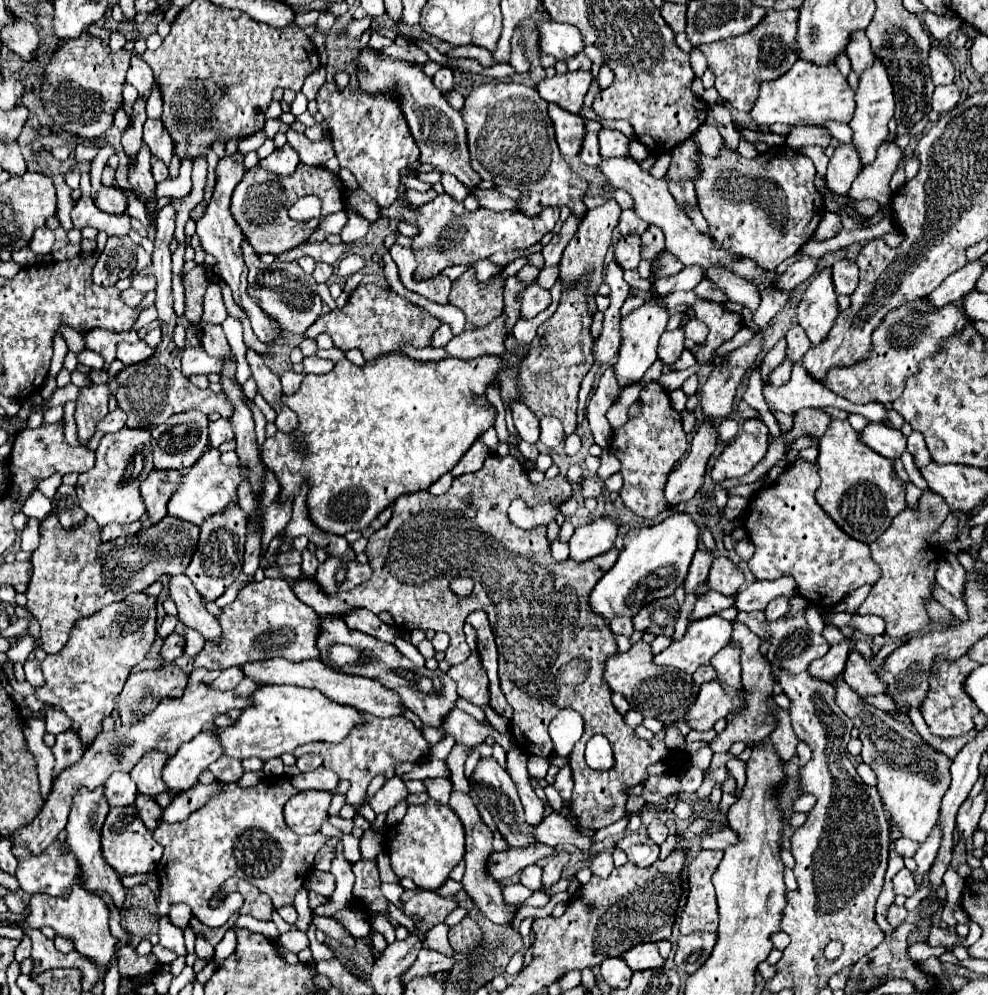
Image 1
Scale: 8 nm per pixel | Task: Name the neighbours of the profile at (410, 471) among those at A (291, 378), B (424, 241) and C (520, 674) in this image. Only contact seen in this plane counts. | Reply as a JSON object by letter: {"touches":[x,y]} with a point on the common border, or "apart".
{"A":{"touches":[297,389]},"B":"apart","C":{"touches":[408,493]}}

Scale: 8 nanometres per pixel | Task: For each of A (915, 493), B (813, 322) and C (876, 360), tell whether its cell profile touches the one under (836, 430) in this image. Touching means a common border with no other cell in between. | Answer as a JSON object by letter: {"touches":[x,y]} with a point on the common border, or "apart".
{"A":{"touches":[905,495]},"B":"apart","C":"apart"}

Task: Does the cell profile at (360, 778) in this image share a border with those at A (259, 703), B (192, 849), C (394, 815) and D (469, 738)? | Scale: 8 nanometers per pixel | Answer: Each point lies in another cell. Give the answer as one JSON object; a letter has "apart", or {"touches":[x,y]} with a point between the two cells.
{"A":{"touches":[339,741]},"B":"apart","C":"apart","D":{"touches":[426,738]}}

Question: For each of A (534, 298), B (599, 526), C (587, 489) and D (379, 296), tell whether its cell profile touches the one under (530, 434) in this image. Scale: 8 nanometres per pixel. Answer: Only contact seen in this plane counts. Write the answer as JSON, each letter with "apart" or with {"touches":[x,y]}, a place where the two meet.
{"A":"apart","B":"apart","C":"apart","D":"apart"}

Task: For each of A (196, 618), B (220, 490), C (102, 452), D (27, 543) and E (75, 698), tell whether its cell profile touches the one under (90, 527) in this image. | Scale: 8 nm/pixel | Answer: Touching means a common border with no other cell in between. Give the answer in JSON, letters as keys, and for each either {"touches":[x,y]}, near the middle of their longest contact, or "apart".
{"A":{"touches":[176,574]},"B":{"touches":[183,519]},"C":{"touches":[94,520]},"D":{"touches":[39,536]},"E":{"touches":[92,615]}}

